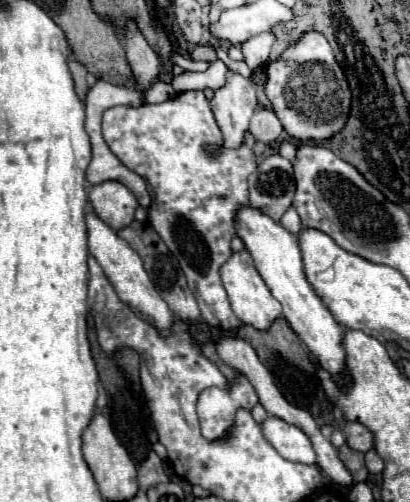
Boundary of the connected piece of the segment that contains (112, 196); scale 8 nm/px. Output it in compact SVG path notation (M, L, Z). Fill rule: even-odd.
M103 182L89 190L89 202L95 214L113 230L121 230L133 222L137 198L121 182Z

